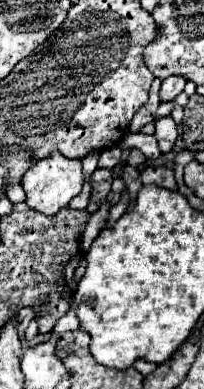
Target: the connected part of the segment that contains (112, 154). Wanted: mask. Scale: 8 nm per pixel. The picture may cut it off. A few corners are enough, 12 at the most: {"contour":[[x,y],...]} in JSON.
{"contour":[[118,146],[102,150],[98,168],[114,168],[120,162]]}

